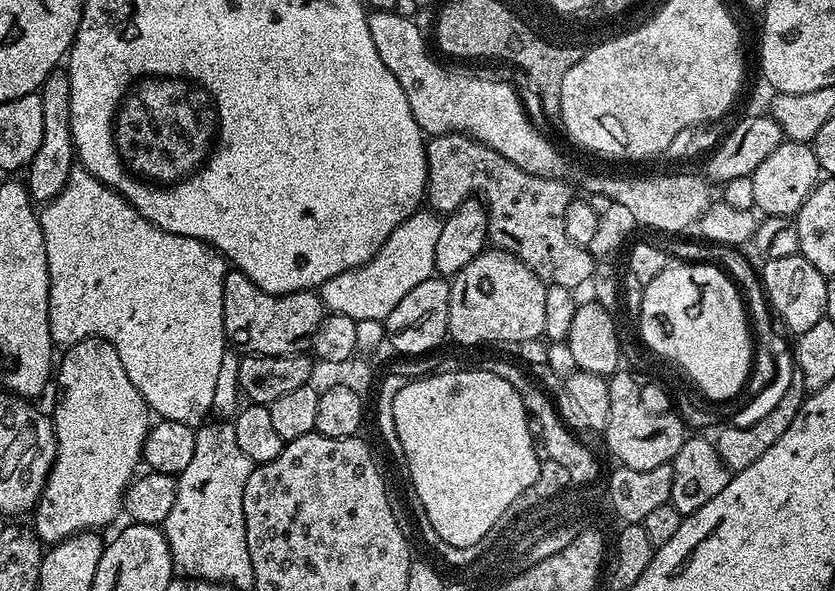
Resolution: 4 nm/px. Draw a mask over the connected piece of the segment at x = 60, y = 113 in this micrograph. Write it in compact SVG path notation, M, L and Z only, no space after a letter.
M67 71L51 72L38 91L42 98L42 142L38 145L38 154L34 154L26 169L26 187L33 201L47 202L60 193L74 167L70 134L70 82Z

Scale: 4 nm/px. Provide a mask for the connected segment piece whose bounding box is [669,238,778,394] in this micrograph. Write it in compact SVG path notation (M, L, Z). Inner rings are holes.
M676 238L675 241L670 244L672 251L670 251L669 257L682 262L691 263L717 262L723 269L727 270L729 276L732 277L737 287L740 288L745 301L746 310L749 314L750 331L753 335L753 366L748 377L746 390L752 394L758 394L764 391L771 384L776 374L776 360L771 352L771 344L777 342L778 336L774 330L776 324L767 297L764 295L763 283L757 269L755 272L749 260L740 253L743 251L731 245L710 245L702 243L701 241L698 241L698 243L684 239L688 238Z

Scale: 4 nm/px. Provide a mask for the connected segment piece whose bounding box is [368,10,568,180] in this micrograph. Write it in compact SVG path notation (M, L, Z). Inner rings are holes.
M368 12L370 38L378 49L378 58L386 62L386 70L398 78L398 86L410 102L414 122L429 137L447 132L462 132L478 142L498 150L502 158L514 162L522 170L535 176L553 176L565 179L568 164L564 156L532 125L530 117L520 105L520 96L504 80L491 80L488 76L475 76L460 68L443 68L428 53L428 44L420 33L417 21L410 16L391 12Z

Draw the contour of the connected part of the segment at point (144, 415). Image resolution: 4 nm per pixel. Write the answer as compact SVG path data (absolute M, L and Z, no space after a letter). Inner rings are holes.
M91 336L71 345L65 352L68 353L61 360L59 357L54 372L54 384L60 387L60 401L56 404L56 413L50 416L56 431L56 460L34 509L34 531L48 546L73 536L75 532L101 530L116 515L121 515L124 492L137 475L136 467L141 467L144 443L150 431L148 403L142 394L138 394L134 382L126 378L122 358L118 358L118 350L114 350L110 342Z

